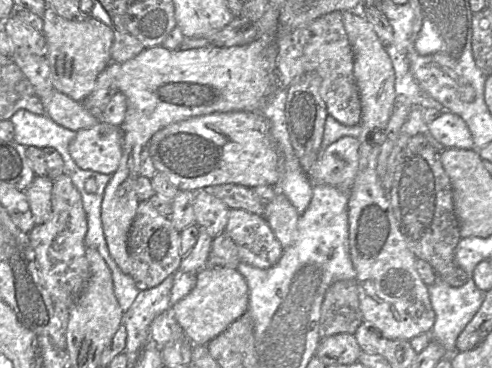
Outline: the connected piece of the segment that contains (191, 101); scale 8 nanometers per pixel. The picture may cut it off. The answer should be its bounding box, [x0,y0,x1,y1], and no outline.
[101,39,278,273]

